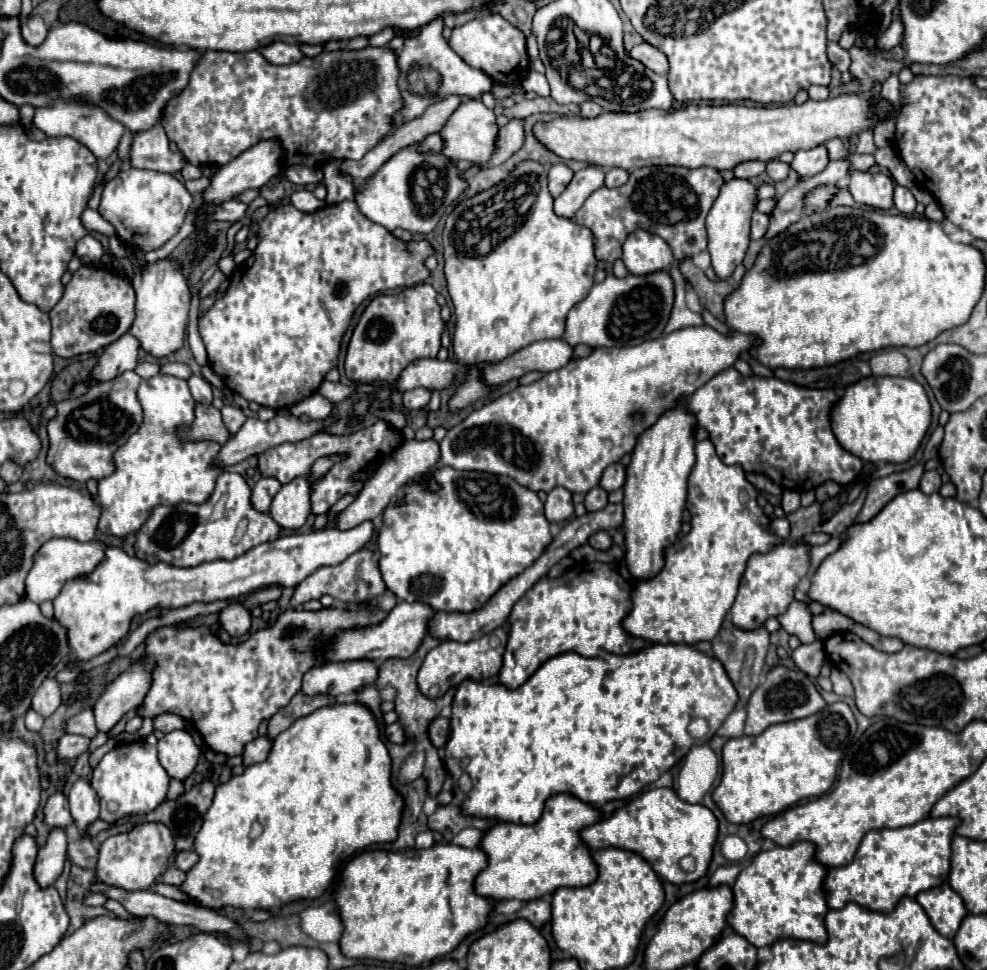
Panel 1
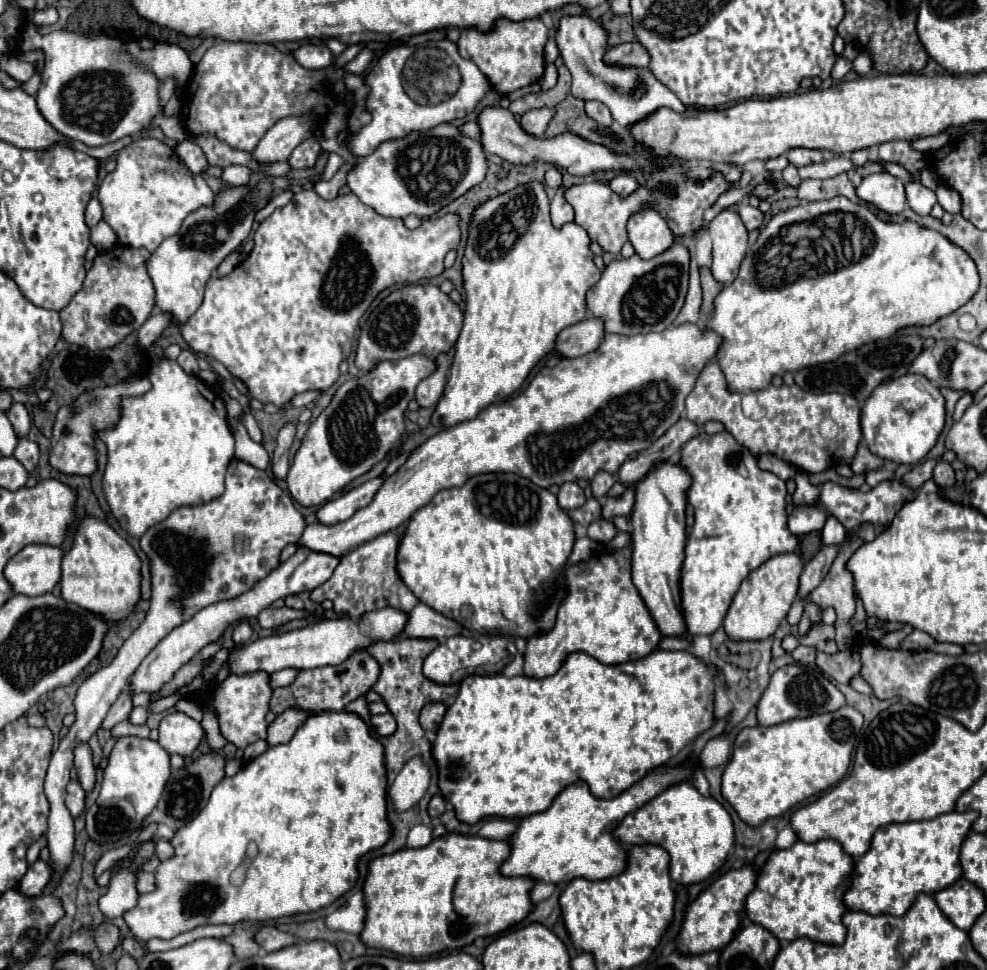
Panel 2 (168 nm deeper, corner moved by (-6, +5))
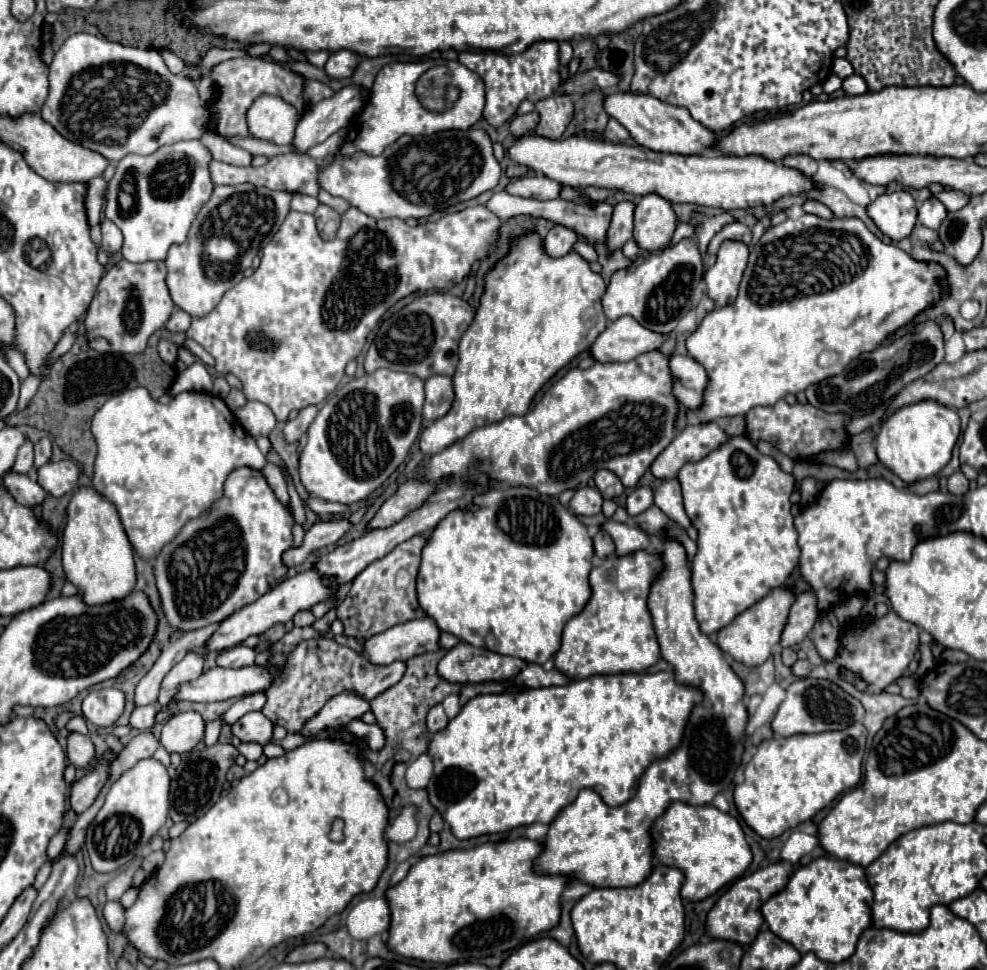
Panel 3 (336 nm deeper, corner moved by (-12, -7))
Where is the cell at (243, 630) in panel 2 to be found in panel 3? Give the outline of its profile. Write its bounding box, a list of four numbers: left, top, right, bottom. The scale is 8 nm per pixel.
[216,644,256,668]

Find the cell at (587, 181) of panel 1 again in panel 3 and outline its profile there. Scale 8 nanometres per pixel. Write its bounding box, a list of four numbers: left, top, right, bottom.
[544,224,578,256]

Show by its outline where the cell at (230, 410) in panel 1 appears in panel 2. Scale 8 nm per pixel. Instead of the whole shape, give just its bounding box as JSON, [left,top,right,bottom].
[244,414,262,442]

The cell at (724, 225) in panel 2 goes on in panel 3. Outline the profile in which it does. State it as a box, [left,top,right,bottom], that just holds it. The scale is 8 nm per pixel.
[704,240,748,306]

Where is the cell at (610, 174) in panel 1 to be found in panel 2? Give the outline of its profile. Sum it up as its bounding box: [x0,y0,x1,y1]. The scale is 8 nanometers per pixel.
[610,174,638,198]

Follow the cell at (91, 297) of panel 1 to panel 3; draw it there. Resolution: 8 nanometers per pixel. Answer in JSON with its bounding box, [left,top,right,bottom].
[84,260,174,352]

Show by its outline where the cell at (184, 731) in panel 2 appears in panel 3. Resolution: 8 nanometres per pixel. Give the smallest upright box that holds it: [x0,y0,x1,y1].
[160,712,204,754]

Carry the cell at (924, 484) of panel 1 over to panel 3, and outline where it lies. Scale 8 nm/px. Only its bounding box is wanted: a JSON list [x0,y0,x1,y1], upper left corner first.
[948,472,968,494]

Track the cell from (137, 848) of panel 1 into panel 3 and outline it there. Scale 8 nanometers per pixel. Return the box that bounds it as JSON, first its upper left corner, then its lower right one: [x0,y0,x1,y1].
[104,902,126,932]

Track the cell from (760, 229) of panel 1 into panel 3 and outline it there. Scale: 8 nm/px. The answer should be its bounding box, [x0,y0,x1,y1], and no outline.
[708,220,752,254]

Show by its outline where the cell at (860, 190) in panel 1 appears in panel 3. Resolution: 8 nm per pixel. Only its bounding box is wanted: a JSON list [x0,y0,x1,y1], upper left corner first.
[866,190,916,242]

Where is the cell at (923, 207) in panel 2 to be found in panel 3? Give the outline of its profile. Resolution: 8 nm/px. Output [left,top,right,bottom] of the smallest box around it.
[918,198,946,230]

